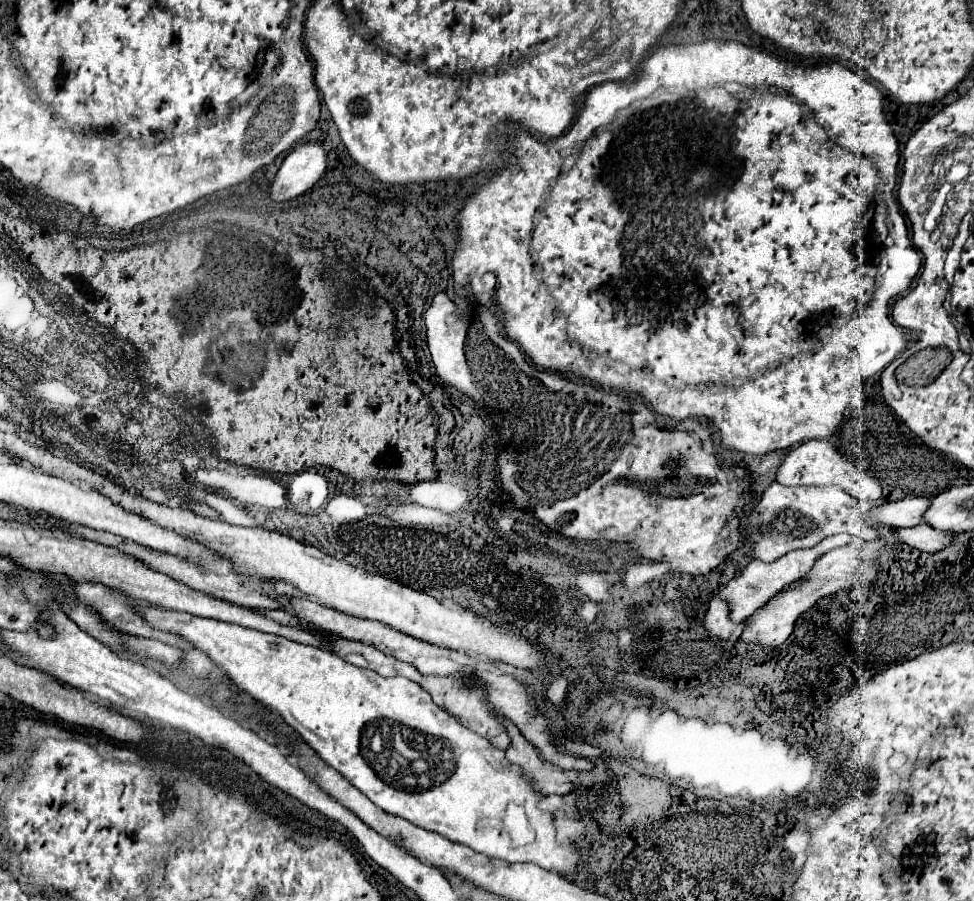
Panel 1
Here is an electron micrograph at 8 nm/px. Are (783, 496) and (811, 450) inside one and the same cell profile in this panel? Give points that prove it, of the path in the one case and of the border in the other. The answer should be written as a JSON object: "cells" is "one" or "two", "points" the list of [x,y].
{"cells":"two","points":[[775,482],[785,486],[841,487],[844,491],[846,491],[847,494],[852,495],[852,497],[855,497],[856,499],[862,501],[868,501]]}

